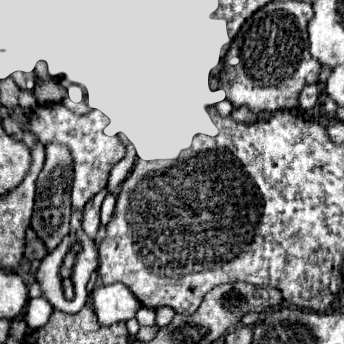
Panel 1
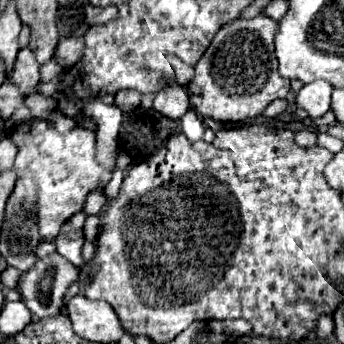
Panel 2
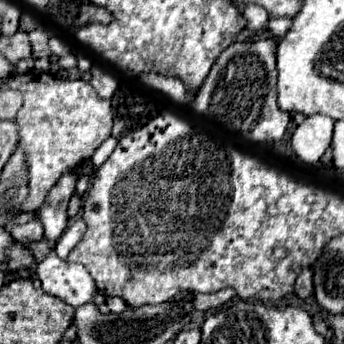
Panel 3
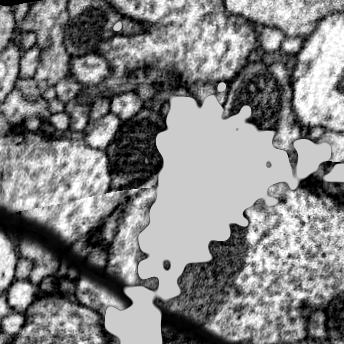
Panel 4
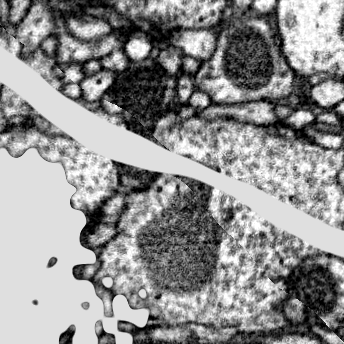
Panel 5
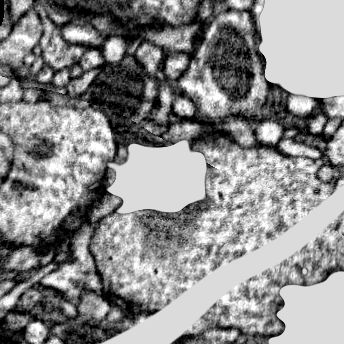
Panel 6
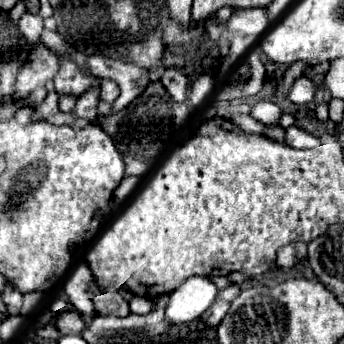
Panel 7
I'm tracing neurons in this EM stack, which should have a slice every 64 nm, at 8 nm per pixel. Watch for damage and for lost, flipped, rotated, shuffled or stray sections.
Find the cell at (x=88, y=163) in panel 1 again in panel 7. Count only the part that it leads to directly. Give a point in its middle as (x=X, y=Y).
(x=59, y=180)

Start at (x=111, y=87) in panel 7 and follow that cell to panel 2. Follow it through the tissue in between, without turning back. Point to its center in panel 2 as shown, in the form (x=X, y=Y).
(x=126, y=100)

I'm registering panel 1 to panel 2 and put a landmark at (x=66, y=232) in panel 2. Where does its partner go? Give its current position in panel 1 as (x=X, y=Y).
(x=88, y=209)

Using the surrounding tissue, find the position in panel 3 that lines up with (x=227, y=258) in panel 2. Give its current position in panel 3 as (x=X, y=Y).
(x=214, y=232)

